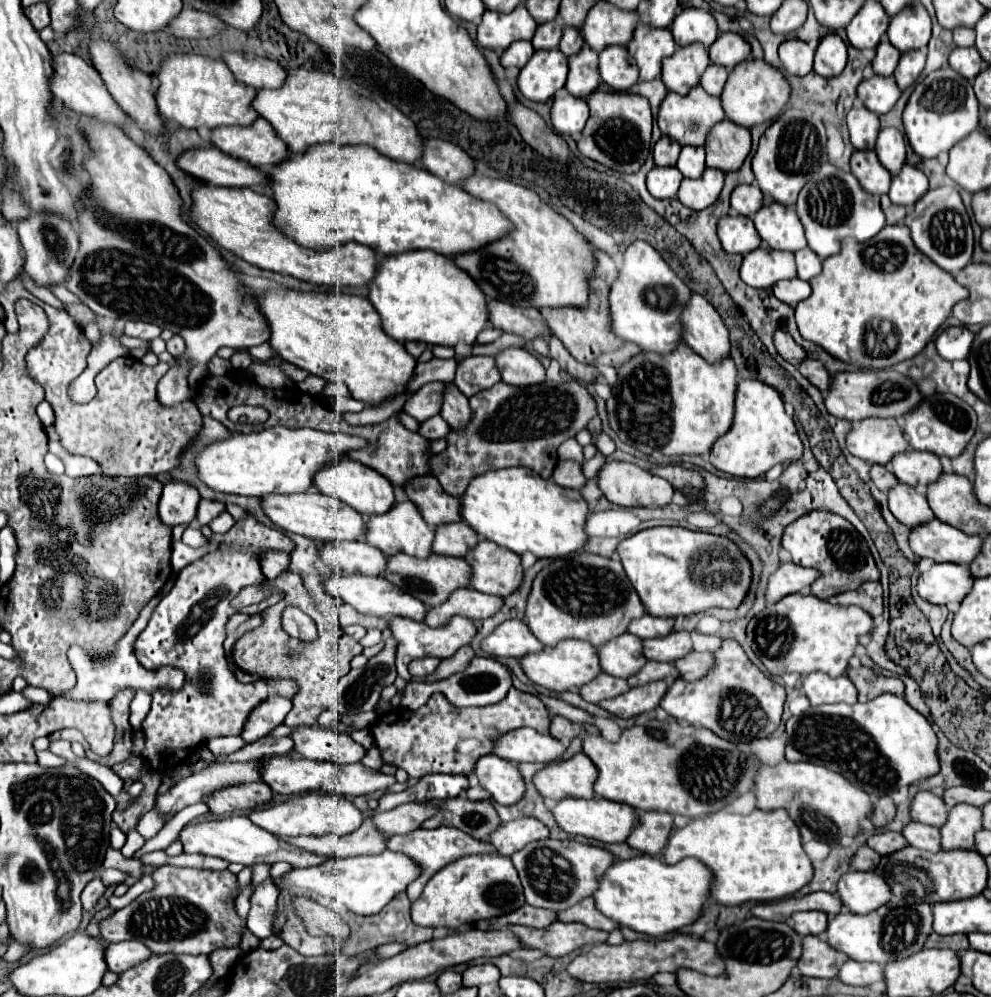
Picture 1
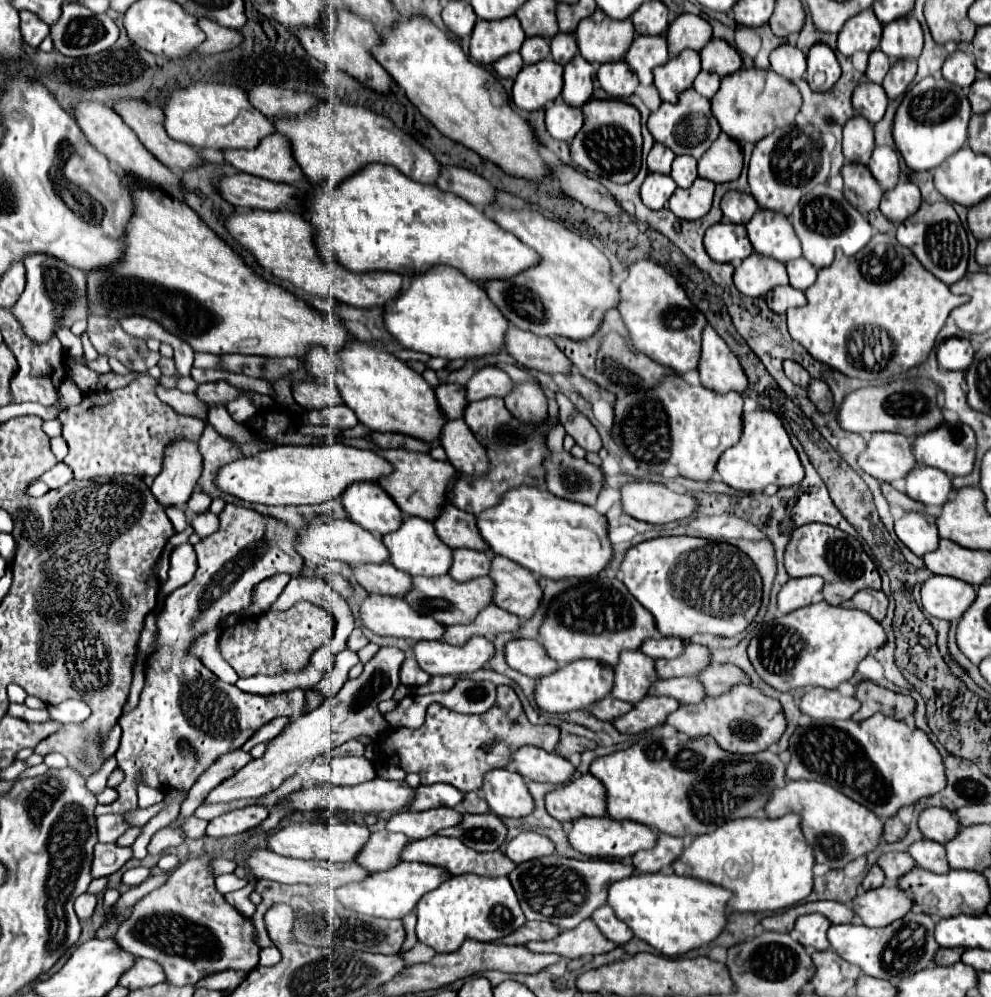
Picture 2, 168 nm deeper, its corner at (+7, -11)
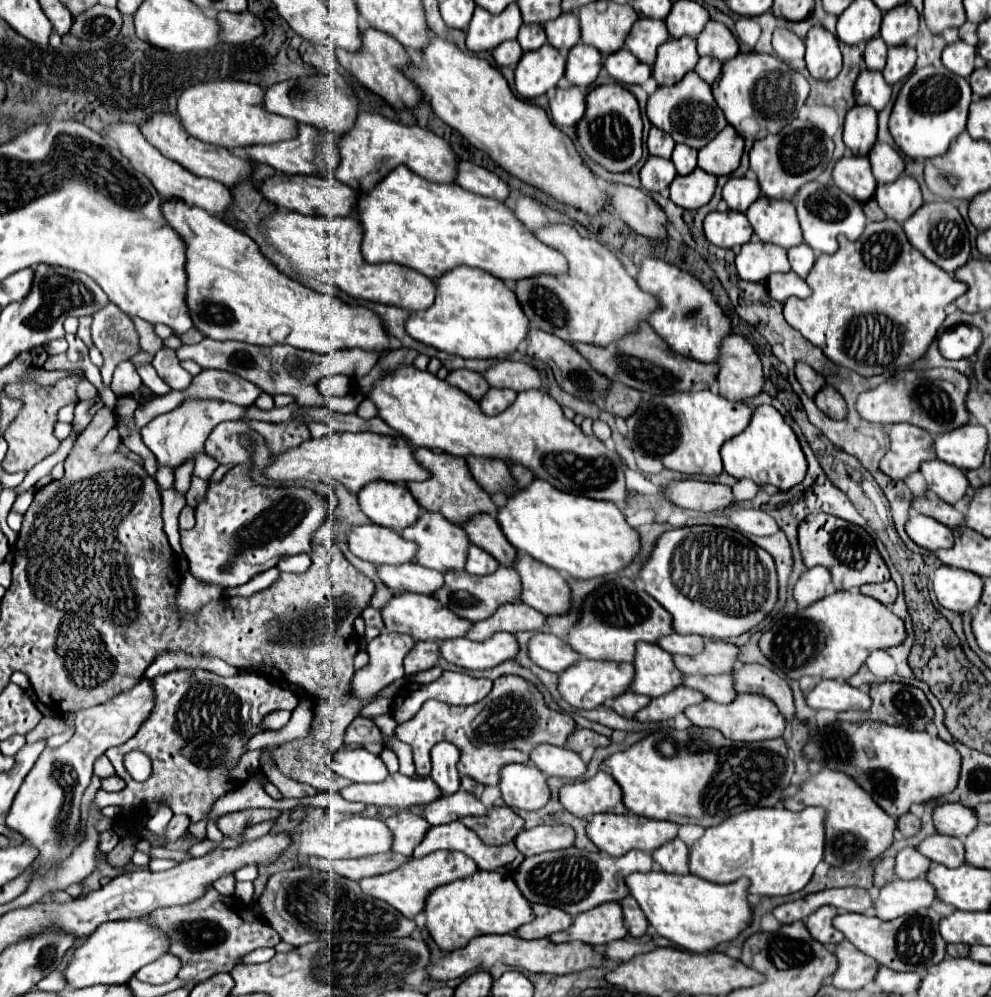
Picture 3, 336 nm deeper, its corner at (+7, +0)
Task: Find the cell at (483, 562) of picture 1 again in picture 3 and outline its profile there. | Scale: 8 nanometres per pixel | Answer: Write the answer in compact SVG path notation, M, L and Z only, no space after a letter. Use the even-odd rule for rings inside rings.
M517 554L513 568L521 576L521 594L519 600L537 612L551 616L551 614L565 614L569 608L569 586L565 578L533 560L531 556Z

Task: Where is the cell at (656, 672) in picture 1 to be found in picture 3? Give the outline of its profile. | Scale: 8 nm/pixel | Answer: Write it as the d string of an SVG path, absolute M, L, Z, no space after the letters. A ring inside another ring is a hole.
M719 674L719 676L683 676L683 686L699 690L701 694L705 694L705 698L727 704L729 700L733 700L733 696L737 694L733 688L733 678L731 674Z

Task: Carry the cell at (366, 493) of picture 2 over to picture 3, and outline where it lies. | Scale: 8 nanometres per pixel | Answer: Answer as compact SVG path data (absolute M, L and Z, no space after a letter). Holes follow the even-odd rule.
M375 480L365 484L357 494L359 506L371 522L393 530L407 528L421 514L421 506L413 500L403 484Z

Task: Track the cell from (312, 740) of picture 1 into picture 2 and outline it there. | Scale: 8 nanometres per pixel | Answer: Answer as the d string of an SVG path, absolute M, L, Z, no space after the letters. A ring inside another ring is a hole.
M333 757L329 761L331 785L357 785L375 779L375 767L365 757Z

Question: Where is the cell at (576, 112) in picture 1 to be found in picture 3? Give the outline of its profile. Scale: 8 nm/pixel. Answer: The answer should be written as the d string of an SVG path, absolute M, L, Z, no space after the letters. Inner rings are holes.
M557 88L549 100L551 116L559 126L575 126L585 114L585 94L579 88Z

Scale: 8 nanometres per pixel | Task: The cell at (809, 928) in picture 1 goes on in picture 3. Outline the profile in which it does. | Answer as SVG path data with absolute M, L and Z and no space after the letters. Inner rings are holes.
M821 906L821 908L817 908L811 916L805 918L805 926L807 926L809 934L811 934L817 942L821 942L821 944L825 944L825 946L835 946L835 944L839 944L839 942L845 938L845 936L843 936L839 930L835 930L833 924L831 924L831 920L833 920L835 914L837 914L837 908L833 908L833 906Z

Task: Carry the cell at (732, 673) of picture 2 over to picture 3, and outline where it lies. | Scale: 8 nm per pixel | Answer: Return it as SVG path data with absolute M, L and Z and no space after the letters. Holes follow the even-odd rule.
M741 664L741 666L735 666L731 676L735 680L737 692L755 692L755 694L769 696L787 720L793 718L795 706L793 706L791 688L771 668L763 664Z

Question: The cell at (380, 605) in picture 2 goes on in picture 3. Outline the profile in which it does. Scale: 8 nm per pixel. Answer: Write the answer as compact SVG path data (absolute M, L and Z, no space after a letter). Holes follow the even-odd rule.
M413 592L393 594L391 600L387 600L387 604L381 608L381 616L383 616L383 624L389 632L409 634L415 640L435 640L435 642L465 636L465 632L469 630L469 624L471 624L469 620L459 618L457 614L449 612L449 608L445 608L443 604L437 604L437 600L433 600L433 596L413 594Z

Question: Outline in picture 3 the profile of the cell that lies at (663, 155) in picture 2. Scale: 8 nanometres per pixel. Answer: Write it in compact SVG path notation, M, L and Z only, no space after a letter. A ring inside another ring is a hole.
M651 128L649 130L649 138L647 138L647 150L651 156L659 156L659 158L671 158L671 152L673 152L673 138L659 130L659 128Z

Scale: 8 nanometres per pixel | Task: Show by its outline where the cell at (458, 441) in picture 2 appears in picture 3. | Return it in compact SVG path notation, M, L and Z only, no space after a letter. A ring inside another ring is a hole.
M467 456L467 466L473 478L477 480L477 484L481 484L481 488L485 488L485 492L489 494L501 492L501 488L507 488L509 484L513 484L507 464L499 458Z

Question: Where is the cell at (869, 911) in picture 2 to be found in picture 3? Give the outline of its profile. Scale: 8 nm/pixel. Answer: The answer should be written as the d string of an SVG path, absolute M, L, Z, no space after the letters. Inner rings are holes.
M925 878L915 880L891 880L879 890L879 896L873 900L875 916L881 920L893 920L917 908L931 906L935 900L933 886Z

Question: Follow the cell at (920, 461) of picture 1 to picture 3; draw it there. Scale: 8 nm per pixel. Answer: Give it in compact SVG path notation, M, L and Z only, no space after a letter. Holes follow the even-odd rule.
M927 460L921 464L921 474L925 476L925 482L929 484L929 488L945 502L955 504L957 500L961 500L969 488L969 482L965 478L965 474L961 470L957 470L957 466L951 466L943 460Z

